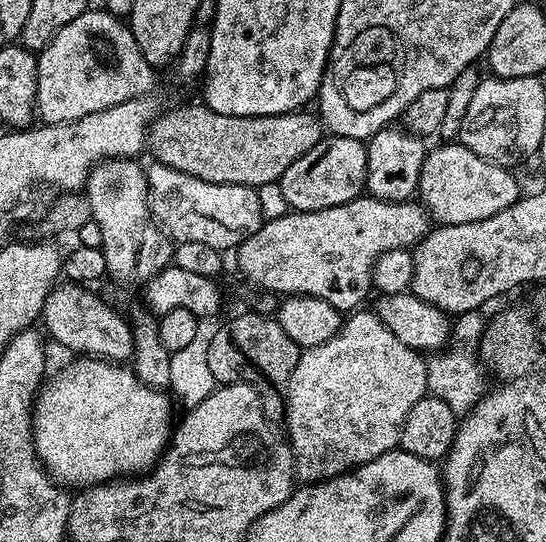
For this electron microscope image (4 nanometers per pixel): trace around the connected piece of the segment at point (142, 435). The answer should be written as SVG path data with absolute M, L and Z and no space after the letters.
M102 358L82 362L50 377L36 395L33 431L39 461L55 483L71 490L150 472L171 439L172 397L140 382L122 363Z

